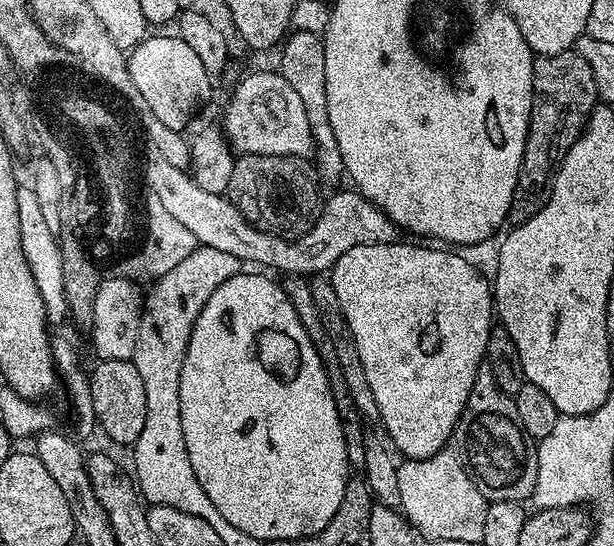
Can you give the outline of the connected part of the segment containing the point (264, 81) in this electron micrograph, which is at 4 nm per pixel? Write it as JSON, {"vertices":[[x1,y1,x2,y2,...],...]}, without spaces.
{"vertices":[[260,70,257,74,248,74,236,86,228,107,224,110,223,133,228,139,228,145,237,155,265,154,266,156,294,156,308,158,313,153,310,120,306,120,306,108,302,108,302,96,286,84,286,80,278,72,272,74,268,70]]}

